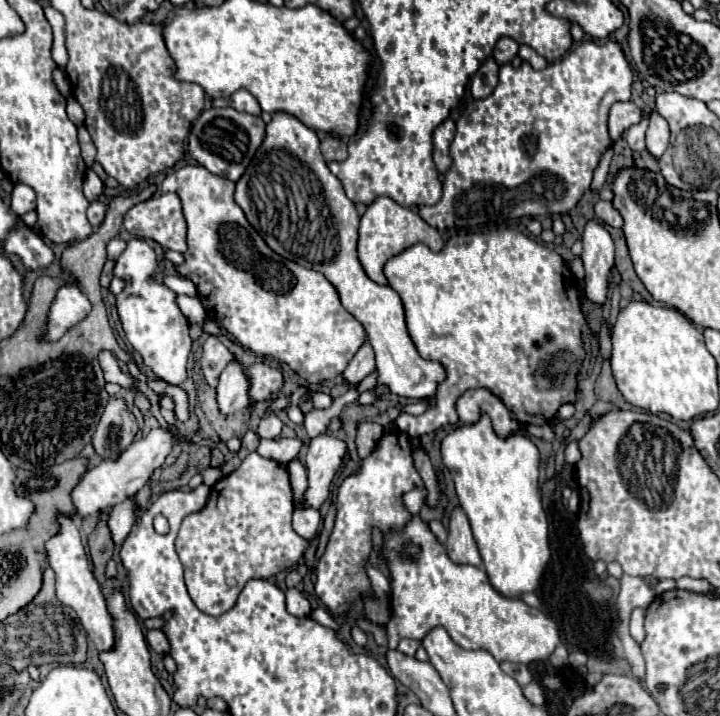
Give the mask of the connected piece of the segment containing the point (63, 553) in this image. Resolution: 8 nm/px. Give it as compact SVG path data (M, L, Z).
M58 515L58 523L60 523L62 531L54 539L50 539L46 543L48 563L54 569L56 579L58 579L58 599L62 599L62 603L66 603L68 607L72 607L78 613L80 623L86 629L88 637L92 639L94 647L98 651L110 651L110 649L114 649L114 643L116 643L116 637L114 637L114 619L112 619L112 615L108 611L102 587L94 579L92 565L90 565L90 561L86 557L86 551L82 547L80 533L78 533L74 521L66 519L66 515Z

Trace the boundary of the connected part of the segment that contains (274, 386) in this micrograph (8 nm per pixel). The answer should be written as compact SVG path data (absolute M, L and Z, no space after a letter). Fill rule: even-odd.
M256 363L252 365L252 369L248 369L248 375L250 375L250 397L256 401L256 403L262 403L266 401L270 395L274 395L276 391L280 391L284 379L282 379L282 373L276 371L274 367L268 367L264 363Z

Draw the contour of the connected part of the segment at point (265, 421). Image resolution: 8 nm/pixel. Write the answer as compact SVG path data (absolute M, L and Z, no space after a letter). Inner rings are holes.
M266 413L258 425L258 435L264 439L276 439L280 435L282 421L276 413Z

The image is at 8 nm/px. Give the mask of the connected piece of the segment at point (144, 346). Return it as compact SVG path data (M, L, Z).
M130 239L124 253L118 257L114 275L126 281L124 291L116 297L116 307L124 335L132 349L142 357L144 365L162 381L180 385L186 379L186 363L192 351L192 339L188 335L188 319L176 305L176 293L164 283L156 283L158 259L154 249L144 239Z

